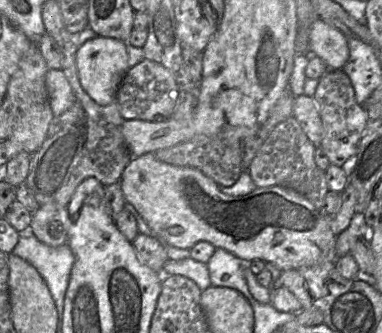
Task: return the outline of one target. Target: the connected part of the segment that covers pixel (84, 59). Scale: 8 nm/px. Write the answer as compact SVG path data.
M100 37L89 39L77 50L76 65L83 89L99 105L110 105L116 99L116 92L121 80L129 69L128 53L123 41Z

